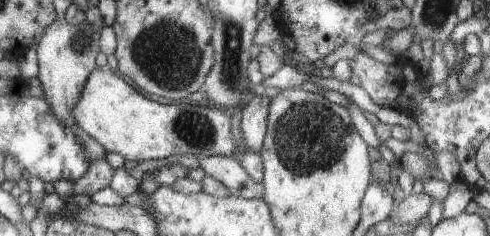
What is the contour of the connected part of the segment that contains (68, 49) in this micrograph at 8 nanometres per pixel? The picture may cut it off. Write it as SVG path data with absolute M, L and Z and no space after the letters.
M60 18L48 28L46 36L42 37L42 42L37 46L36 51L38 56L37 78L44 89L44 98L52 106L52 112L60 118L60 122L64 122L64 126L68 130L74 130L82 138L82 144L86 150L86 160L90 164L102 155L105 155L106 158L106 148L92 138L74 116L74 108L82 98L82 91L88 78L98 68L96 58L100 54L100 32L85 20L76 25L70 24L66 18Z

